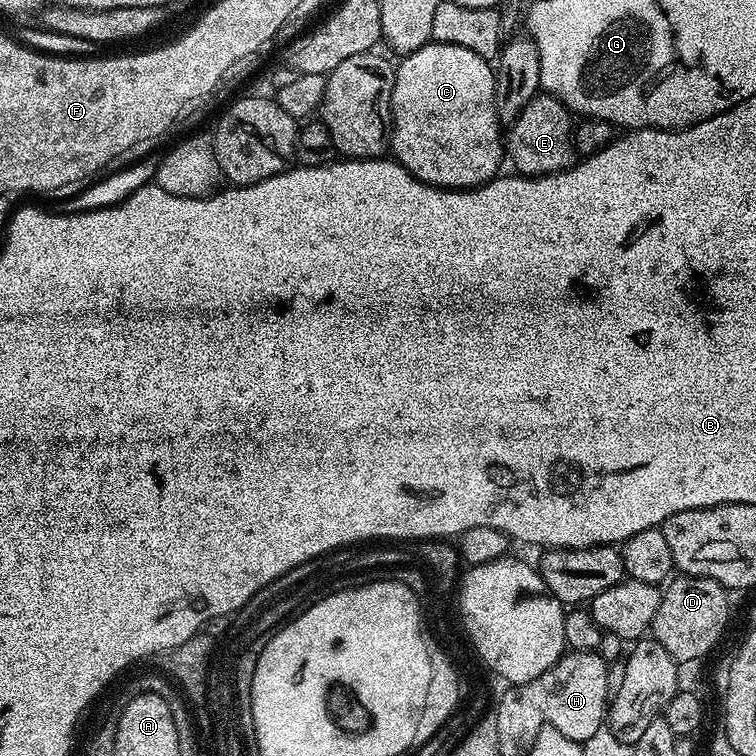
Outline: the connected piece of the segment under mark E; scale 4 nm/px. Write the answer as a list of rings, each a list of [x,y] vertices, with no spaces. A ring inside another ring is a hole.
[[[536,95],[506,132],[506,156],[521,176],[548,176],[574,163],[574,116],[557,98]]]

